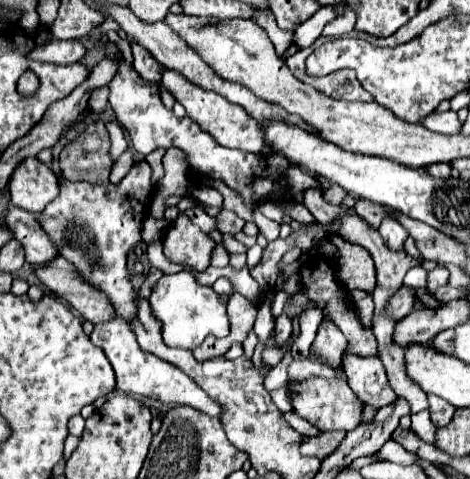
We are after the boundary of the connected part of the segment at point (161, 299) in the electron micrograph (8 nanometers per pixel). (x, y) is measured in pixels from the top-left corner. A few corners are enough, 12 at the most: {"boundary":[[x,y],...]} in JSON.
{"boundary":[[190,271],[164,275],[150,305],[168,345],[228,337],[226,301]]}

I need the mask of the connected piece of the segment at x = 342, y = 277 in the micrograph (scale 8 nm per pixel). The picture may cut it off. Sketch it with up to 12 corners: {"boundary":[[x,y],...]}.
{"boundary":[[330,237],[340,249],[336,279],[346,291],[372,293],[376,269],[370,253]]}

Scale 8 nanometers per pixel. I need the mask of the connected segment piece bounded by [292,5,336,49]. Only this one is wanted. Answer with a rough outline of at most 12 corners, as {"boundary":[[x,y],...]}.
{"boundary":[[322,7],[314,17],[294,29],[294,45],[310,47],[328,21],[334,7]]}

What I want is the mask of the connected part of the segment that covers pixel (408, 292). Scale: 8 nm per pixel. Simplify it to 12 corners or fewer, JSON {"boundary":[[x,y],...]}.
{"boundary":[[400,287],[388,299],[388,317],[404,319],[414,305],[414,289]]}

